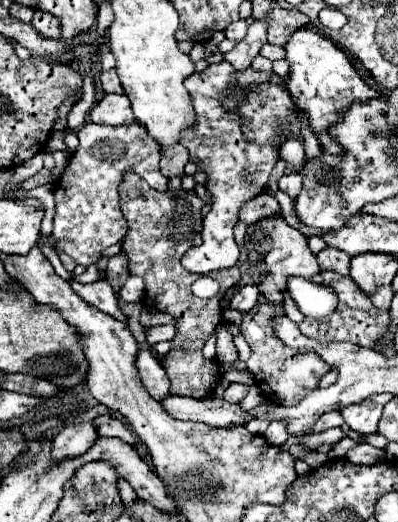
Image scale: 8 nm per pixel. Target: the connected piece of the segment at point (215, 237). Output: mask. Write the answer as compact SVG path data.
M228 61L212 63L206 71L192 73L184 81L184 85L190 93L192 105L196 109L196 125L182 133L180 143L188 149L190 161L202 163L202 171L208 175L206 189L212 195L212 207L204 219L202 245L186 251L186 255L182 257L182 265L188 271L200 273L200 275L208 275L210 271L232 267L238 261L240 251L238 251L238 245L236 245L234 235L232 235L232 229L238 223L238 211L246 201L250 201L252 197L256 197L264 191L268 177L272 173L272 167L278 161L278 151L270 151L270 147L254 145L252 141L244 139L244 135L240 131L238 111L234 111L234 113L224 111L224 107L220 103L220 95L230 89L228 83L230 83L232 75L236 75L240 81L242 97L238 101L242 101L246 97L246 93L250 89L254 89L254 85L258 85L258 83L272 81L272 83L284 85L284 79L278 77L276 73L254 71L252 67L242 71L242 73L236 73Z

